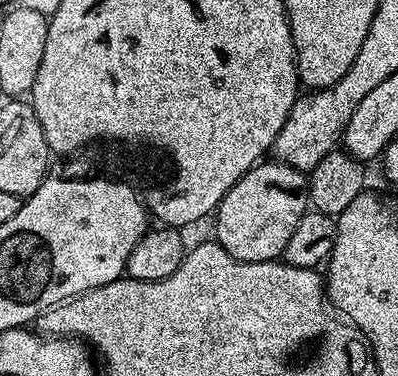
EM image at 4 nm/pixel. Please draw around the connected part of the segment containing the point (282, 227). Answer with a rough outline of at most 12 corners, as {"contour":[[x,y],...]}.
{"contour":[[264,161],[219,202],[216,241],[276,261],[308,206],[306,175]]}

